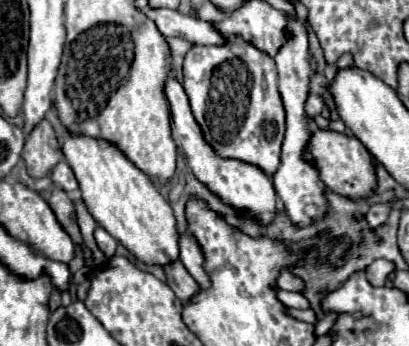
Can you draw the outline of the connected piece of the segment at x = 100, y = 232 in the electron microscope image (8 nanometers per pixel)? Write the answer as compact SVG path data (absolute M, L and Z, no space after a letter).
M98 227L96 229L96 233L94 233L94 239L96 239L96 243L98 243L98 247L100 247L100 251L110 259L112 255L114 255L114 251L116 251L116 247L118 247L118 241L106 231L106 229L102 229L102 227Z

